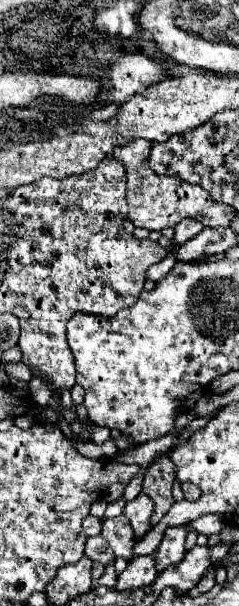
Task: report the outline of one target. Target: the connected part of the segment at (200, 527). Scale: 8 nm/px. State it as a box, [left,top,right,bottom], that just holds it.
[187,514,223,536]

